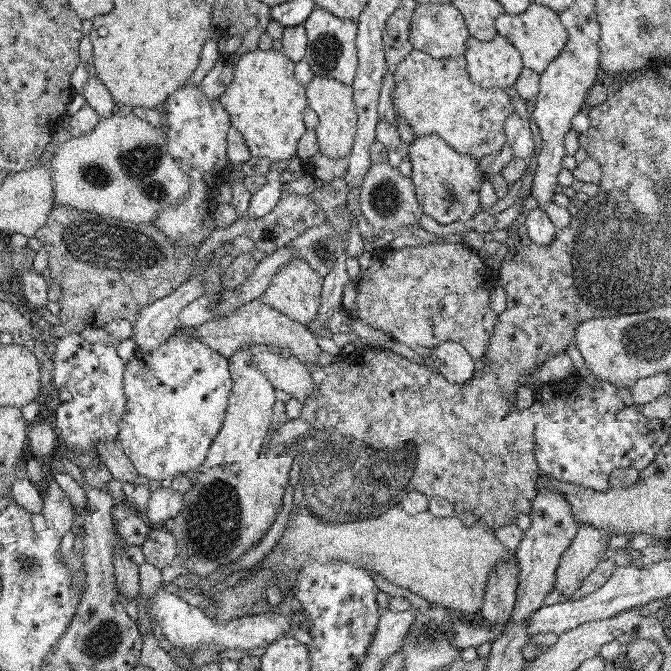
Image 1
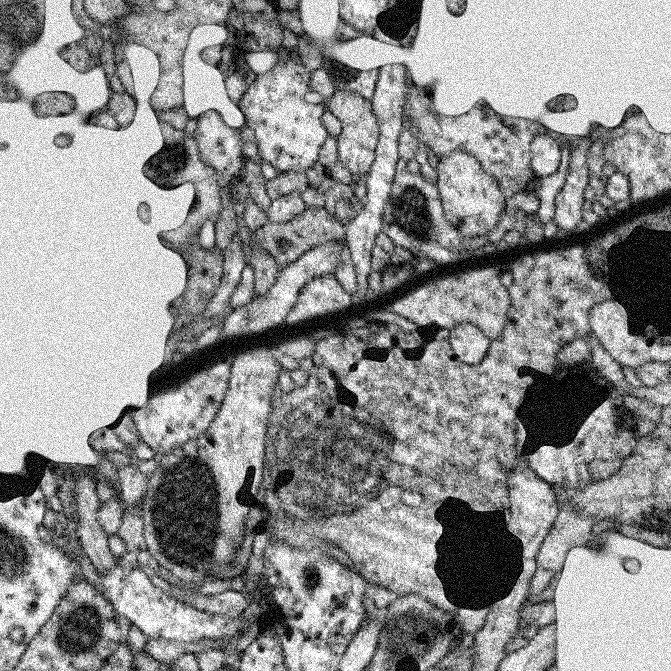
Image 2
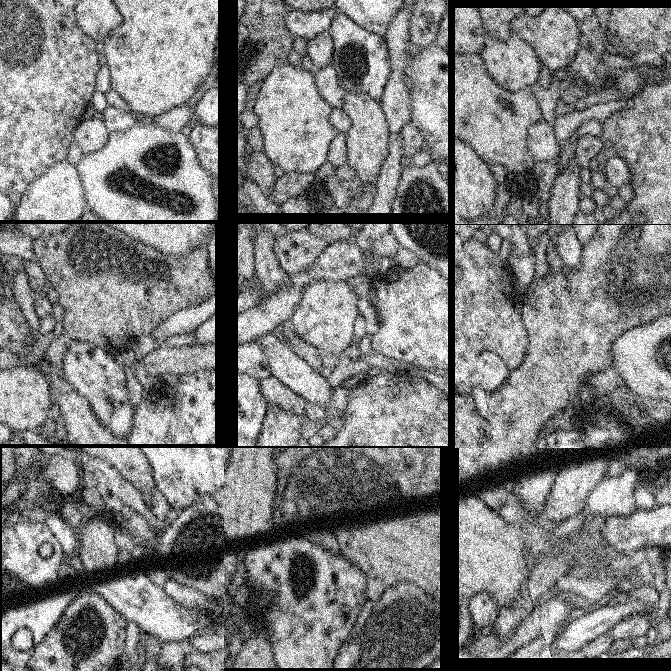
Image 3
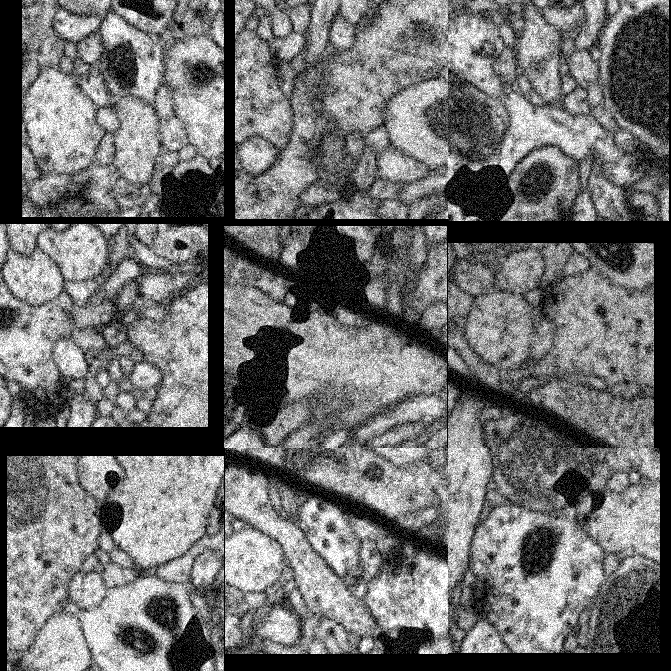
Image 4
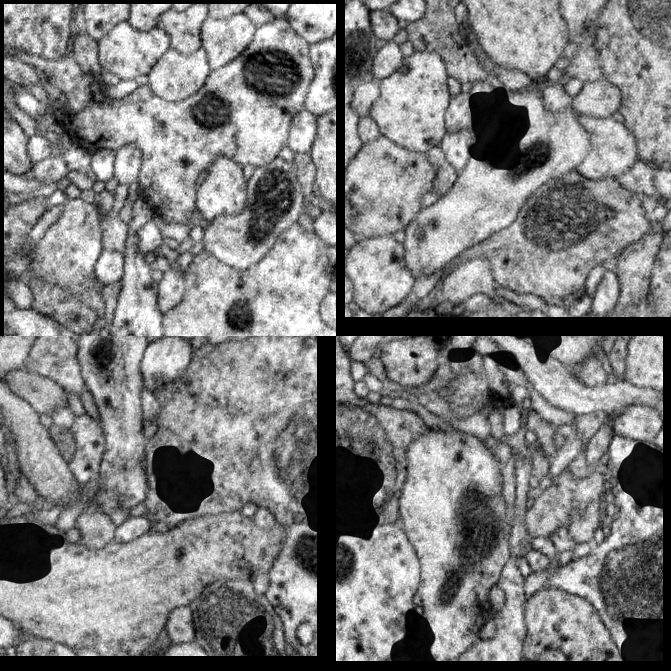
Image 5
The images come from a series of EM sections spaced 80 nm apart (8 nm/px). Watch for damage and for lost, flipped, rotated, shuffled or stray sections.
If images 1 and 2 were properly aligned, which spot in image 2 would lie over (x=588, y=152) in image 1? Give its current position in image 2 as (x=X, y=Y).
(x=615, y=169)

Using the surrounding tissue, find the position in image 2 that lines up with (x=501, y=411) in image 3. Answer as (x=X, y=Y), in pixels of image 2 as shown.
(x=484, y=382)

